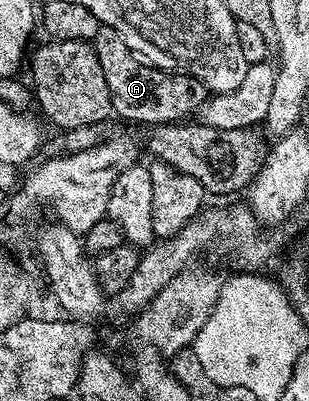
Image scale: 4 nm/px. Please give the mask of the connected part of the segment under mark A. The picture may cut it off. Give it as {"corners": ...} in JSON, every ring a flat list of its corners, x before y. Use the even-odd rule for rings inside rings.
{"corners":[[100,26,93,41,97,62,101,62,101,70,105,70,105,82,109,82,111,95,111,111,123,120,132,120,135,124,173,124,186,121,200,111,209,99,207,88,192,76,184,76,174,72,165,72,148,64,131,51,117,34,117,30]]}

